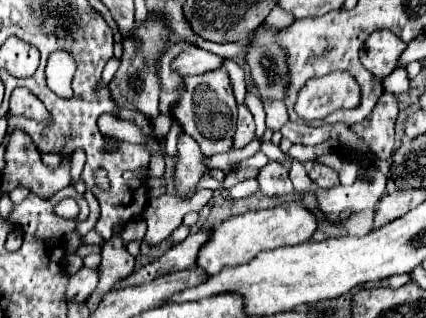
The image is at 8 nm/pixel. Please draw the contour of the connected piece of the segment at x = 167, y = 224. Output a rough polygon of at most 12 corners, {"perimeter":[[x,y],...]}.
{"perimeter":[[201,190],[189,200],[149,198],[145,240],[159,244],[187,212],[199,212],[213,196]]}

